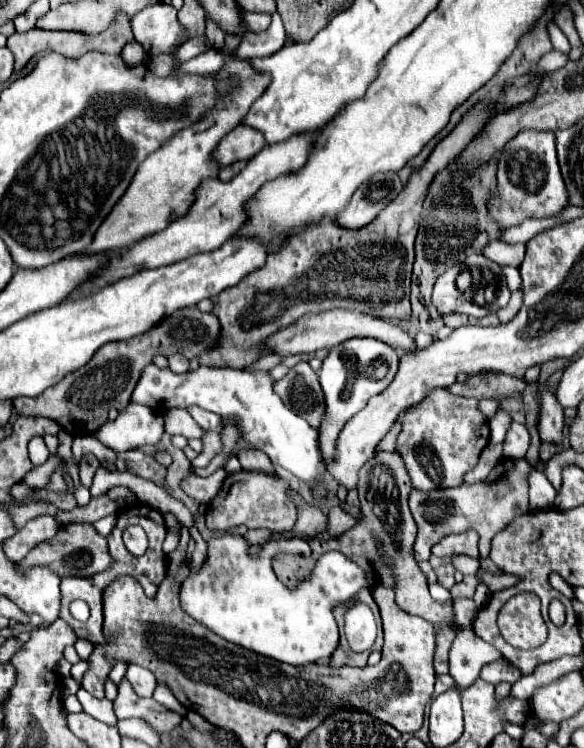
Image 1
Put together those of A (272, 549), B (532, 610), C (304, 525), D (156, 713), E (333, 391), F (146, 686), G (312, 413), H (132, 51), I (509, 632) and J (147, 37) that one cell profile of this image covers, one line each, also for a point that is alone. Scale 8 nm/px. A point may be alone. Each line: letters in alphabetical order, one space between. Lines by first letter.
A
B I
C
D
E
F
G
H
J

